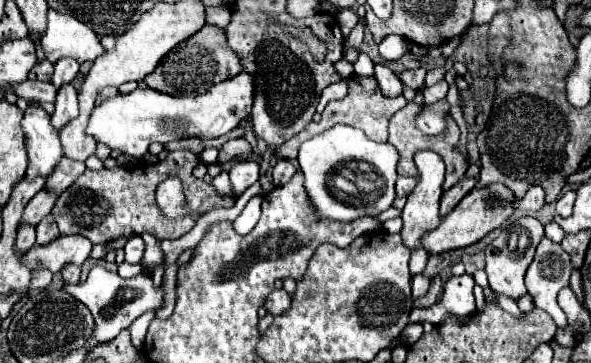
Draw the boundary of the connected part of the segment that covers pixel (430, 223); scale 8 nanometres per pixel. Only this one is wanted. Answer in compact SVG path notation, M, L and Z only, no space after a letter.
M417 153L415 155L415 165L419 169L419 183L413 189L413 193L407 197L407 203L405 203L405 209L403 209L403 215L401 215L401 219L403 219L401 237L403 237L405 247L411 249L411 253L413 253L411 255L411 273L413 275L423 273L423 269L427 265L427 259L429 259L429 253L421 245L421 237L427 231L433 231L441 223L439 199L441 199L441 193L443 193L441 185L443 185L443 177L445 177L445 165L439 163L439 155L437 153Z

